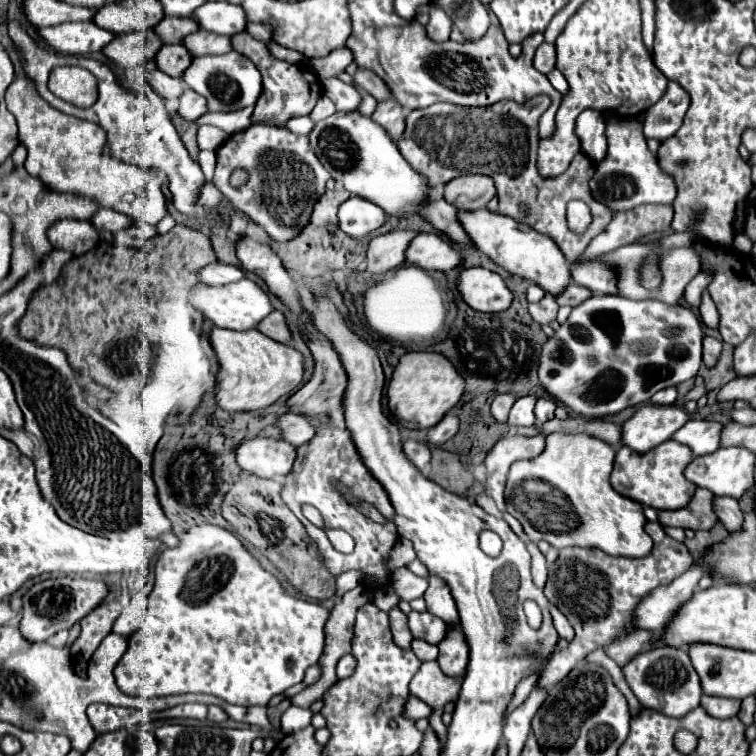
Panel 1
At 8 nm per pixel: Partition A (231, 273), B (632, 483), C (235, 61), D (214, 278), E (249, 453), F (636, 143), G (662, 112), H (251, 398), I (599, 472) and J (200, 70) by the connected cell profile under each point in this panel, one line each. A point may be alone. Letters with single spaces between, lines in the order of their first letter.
A D
B
C J
E
F
G
H
I

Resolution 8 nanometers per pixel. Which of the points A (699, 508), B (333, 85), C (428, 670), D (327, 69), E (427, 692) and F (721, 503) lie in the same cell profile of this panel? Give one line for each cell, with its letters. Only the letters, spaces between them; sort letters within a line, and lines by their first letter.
A
B
C E
D
F

